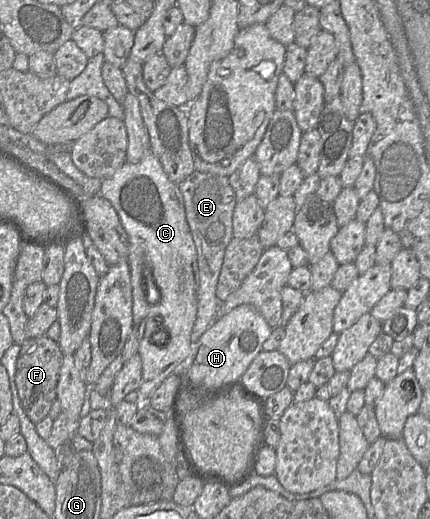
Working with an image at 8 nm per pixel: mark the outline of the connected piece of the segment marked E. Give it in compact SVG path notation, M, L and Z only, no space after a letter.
M195 170L178 183L182 194L186 220L190 227L198 255L198 310L190 340L195 344L218 317L219 301L216 288L224 261L225 250L233 239L233 212L237 200L229 177Z

